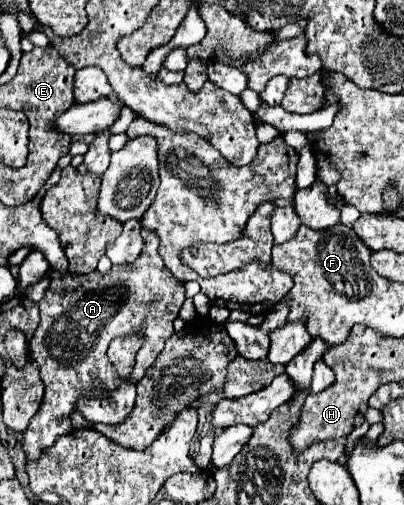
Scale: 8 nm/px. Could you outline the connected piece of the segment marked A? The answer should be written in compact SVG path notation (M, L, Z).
M143 230L145 248L133 264L111 266L107 274L59 274L51 272L51 286L39 302L41 322L29 340L29 354L41 370L45 396L39 412L31 418L23 434L23 452L27 460L41 458L43 450L53 446L55 438L71 432L69 414L79 396L91 394L91 386L99 386L93 378L101 378L105 388L115 388L117 378L107 358L107 346L117 336L141 334L142 346L136 355L133 382L141 380L145 370L163 350L165 340L173 336L173 320L185 300L183 284L173 278L159 256L159 238Z

